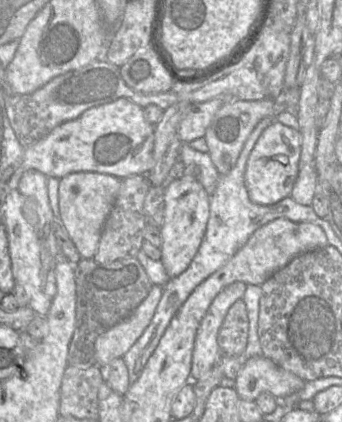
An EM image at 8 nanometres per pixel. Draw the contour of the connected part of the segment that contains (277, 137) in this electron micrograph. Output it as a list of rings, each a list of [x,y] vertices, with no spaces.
[[[274,121],[262,132],[248,157],[244,175],[248,196],[253,203],[273,205],[291,196],[299,174],[301,150],[302,134],[299,130]]]

